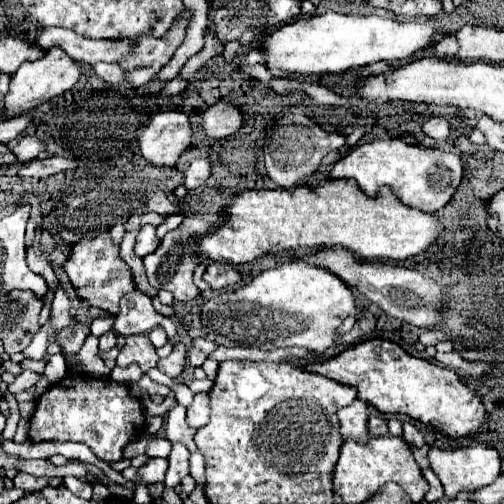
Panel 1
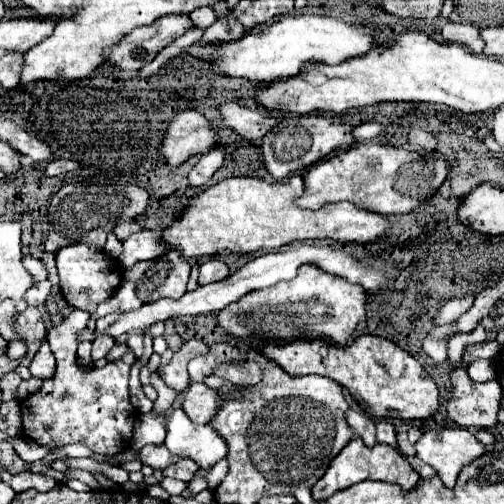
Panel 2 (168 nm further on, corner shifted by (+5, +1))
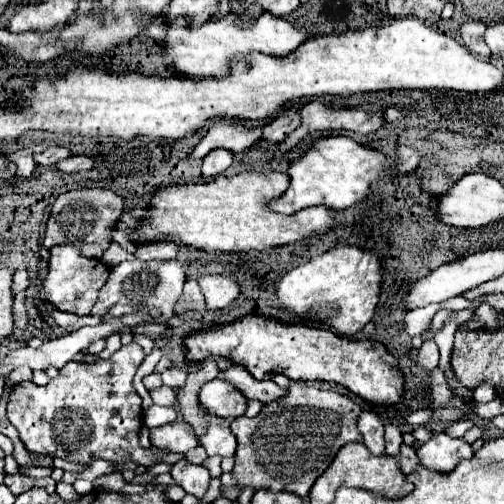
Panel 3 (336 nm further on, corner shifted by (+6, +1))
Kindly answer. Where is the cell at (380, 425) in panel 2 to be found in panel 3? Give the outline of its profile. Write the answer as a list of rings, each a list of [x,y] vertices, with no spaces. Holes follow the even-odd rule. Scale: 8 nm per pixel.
[[[387,425],[385,427],[385,441],[387,441],[385,455],[397,457],[399,455],[399,445],[403,443],[403,439],[401,439],[401,431],[395,425]]]

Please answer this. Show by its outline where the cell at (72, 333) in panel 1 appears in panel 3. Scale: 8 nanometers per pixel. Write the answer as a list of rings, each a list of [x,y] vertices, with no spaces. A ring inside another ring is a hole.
[[[133,341],[123,345],[119,353],[113,353],[107,361],[93,365],[67,363],[45,387],[37,387],[33,381],[23,381],[11,391],[7,417],[17,427],[23,445],[31,453],[83,465],[93,459],[105,459],[111,463],[133,461],[151,467],[169,451],[153,447],[145,449],[139,443],[141,397],[133,387],[133,375],[143,359],[143,349]]]

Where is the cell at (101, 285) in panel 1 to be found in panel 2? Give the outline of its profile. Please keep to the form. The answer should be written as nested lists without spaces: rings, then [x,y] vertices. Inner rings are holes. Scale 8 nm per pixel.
[[[86,243],[68,245],[68,247],[60,249],[56,253],[56,267],[58,267],[64,299],[70,305],[74,305],[82,311],[88,311],[88,313],[94,313],[98,303],[110,299],[116,293],[116,287],[120,287],[120,283],[122,283],[122,275],[120,275],[122,265],[116,259],[112,259],[106,251],[92,253]]]

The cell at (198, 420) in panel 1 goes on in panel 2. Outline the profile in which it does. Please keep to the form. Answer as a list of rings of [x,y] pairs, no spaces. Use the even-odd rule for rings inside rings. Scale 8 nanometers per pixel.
[[[192,383],[182,399],[182,409],[194,423],[208,423],[218,405],[216,391],[204,383]]]

